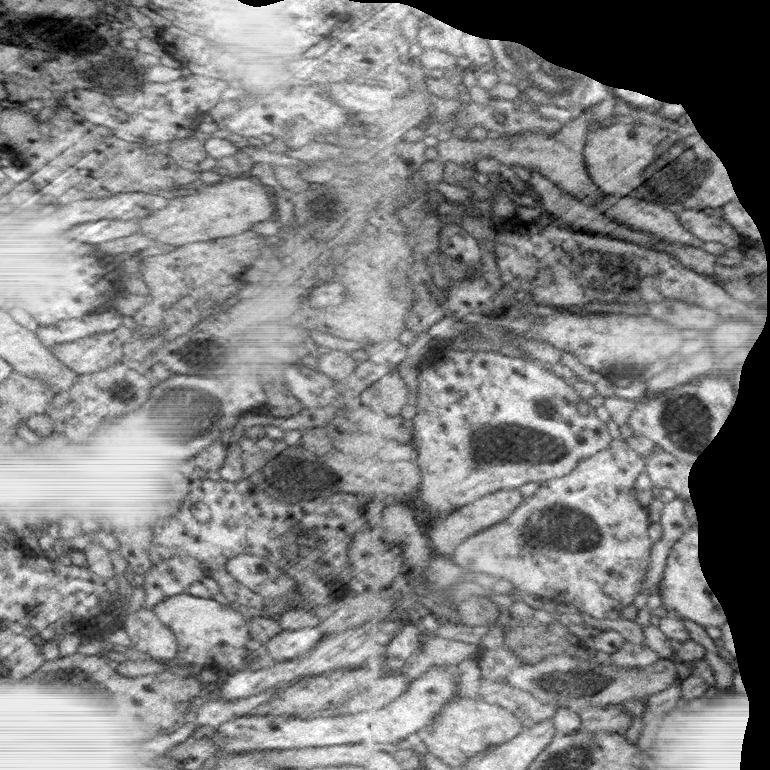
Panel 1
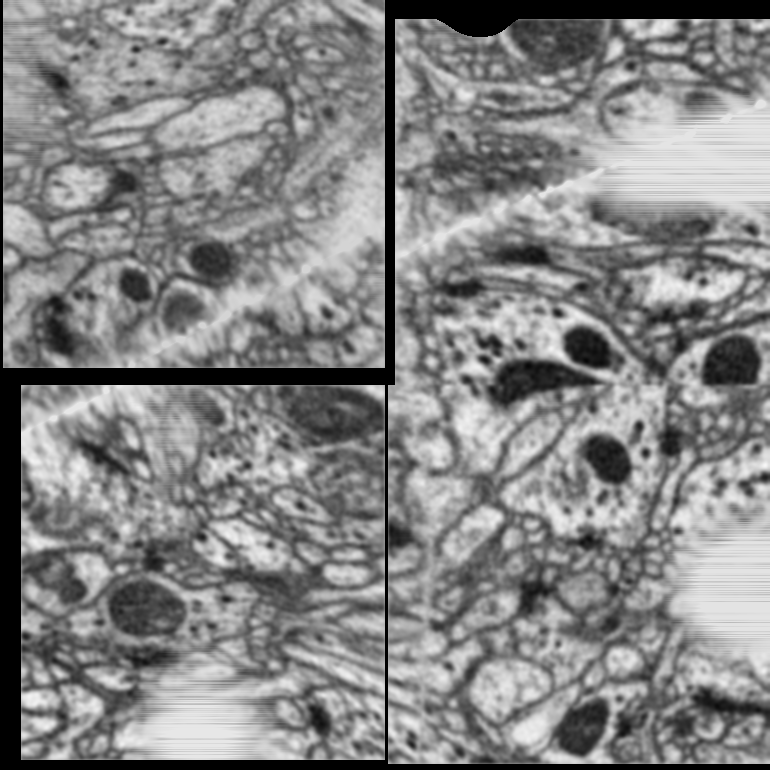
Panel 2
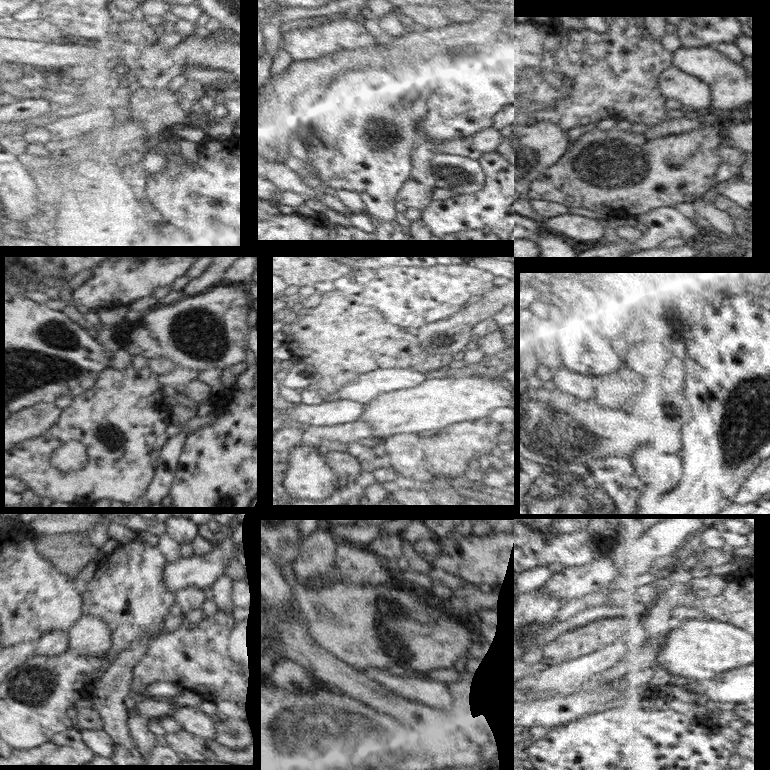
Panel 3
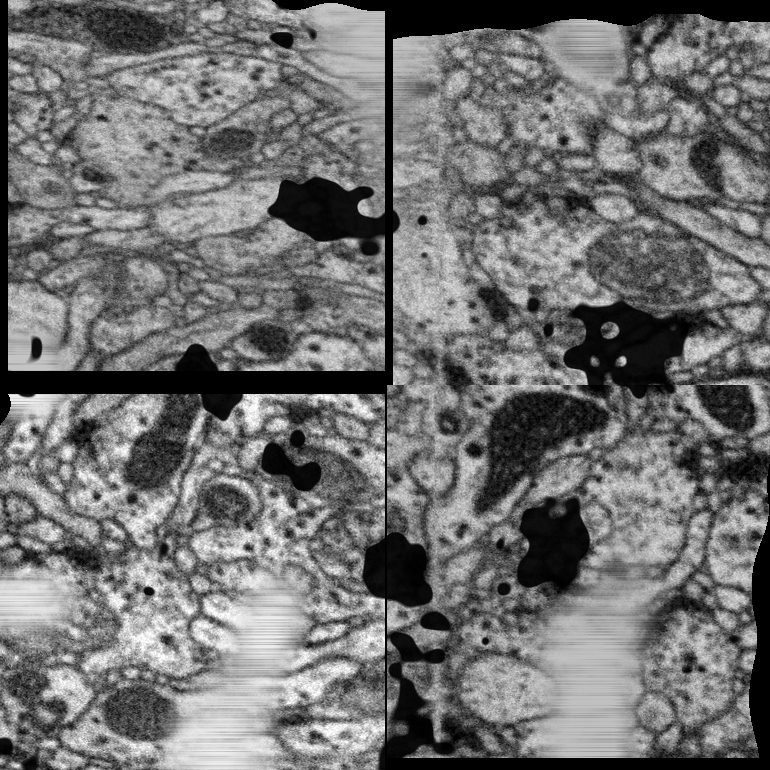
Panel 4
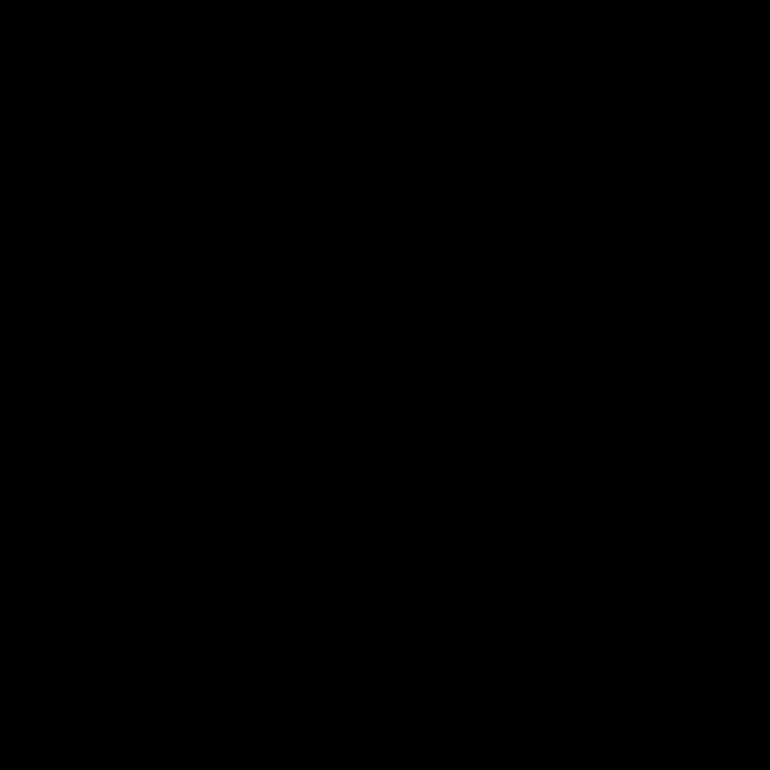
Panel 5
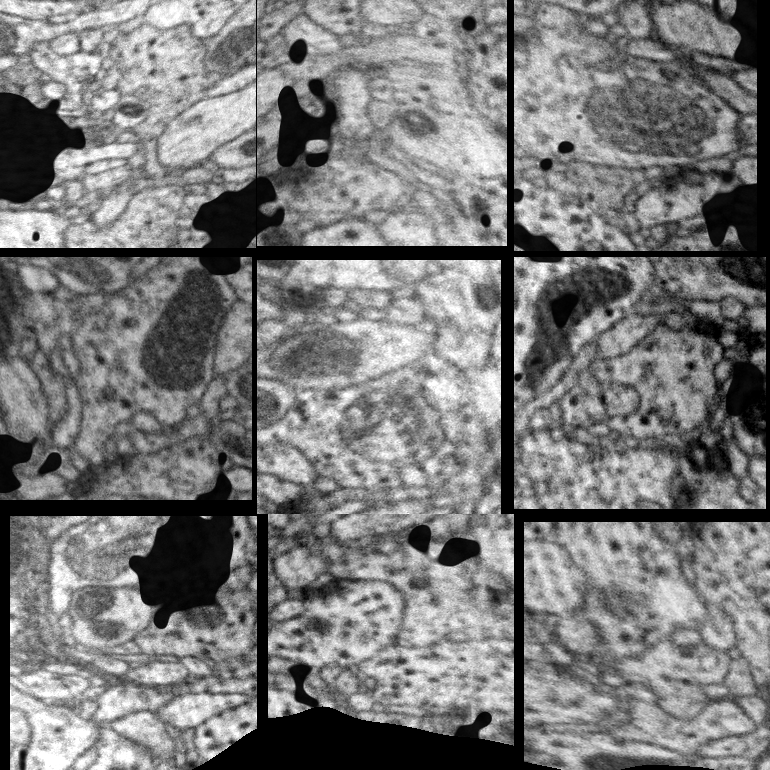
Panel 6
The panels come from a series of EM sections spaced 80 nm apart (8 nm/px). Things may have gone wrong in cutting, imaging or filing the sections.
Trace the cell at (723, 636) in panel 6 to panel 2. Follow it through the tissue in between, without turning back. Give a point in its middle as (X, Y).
(622, 661)

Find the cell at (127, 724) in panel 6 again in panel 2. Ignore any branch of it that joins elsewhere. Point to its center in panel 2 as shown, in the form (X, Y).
(44, 700)

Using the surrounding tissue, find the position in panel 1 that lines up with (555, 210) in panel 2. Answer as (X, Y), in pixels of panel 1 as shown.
(527, 266)

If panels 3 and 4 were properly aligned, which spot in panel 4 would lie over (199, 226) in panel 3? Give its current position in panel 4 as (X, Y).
(523, 293)

